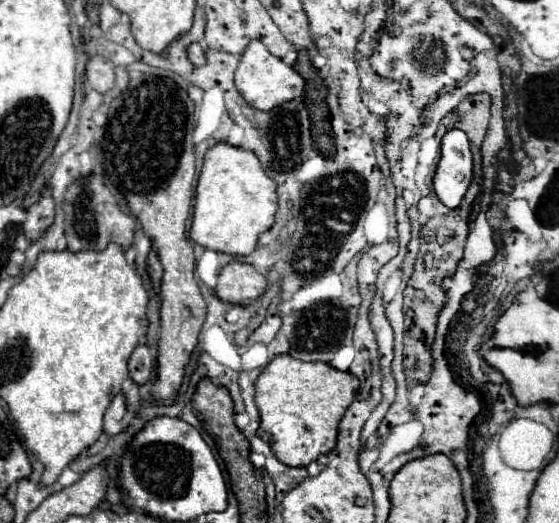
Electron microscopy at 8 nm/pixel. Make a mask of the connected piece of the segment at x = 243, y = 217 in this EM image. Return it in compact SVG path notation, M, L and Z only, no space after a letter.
M218 143L206 151L196 185L194 217L190 227L194 243L226 255L250 255L256 249L260 233L272 227L276 209L276 185L270 177L266 177L254 153L228 143Z

